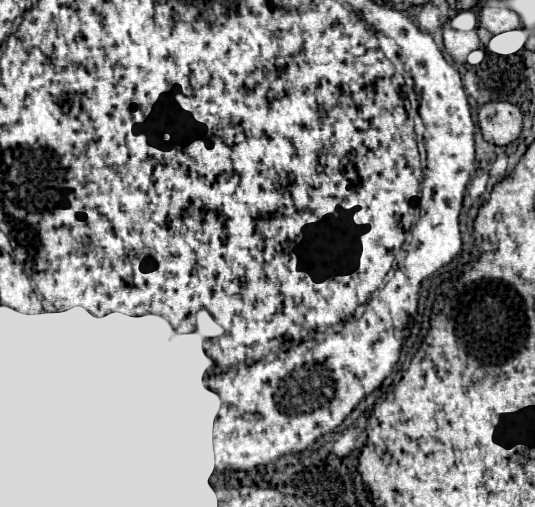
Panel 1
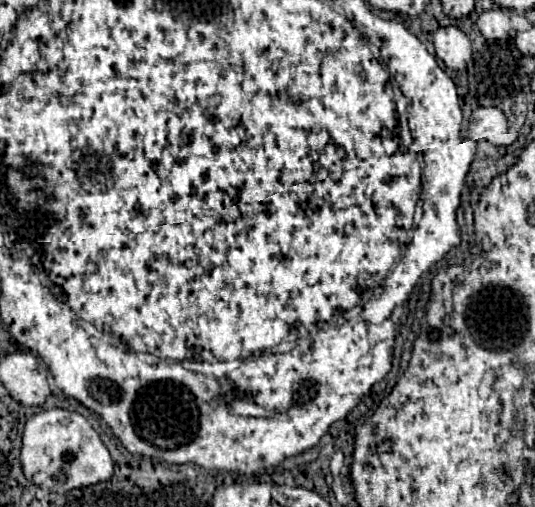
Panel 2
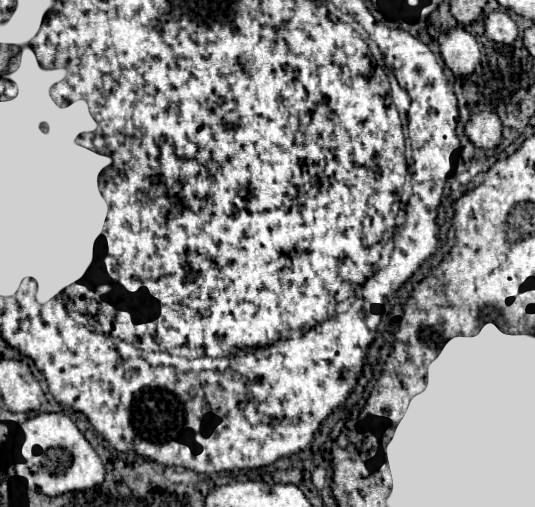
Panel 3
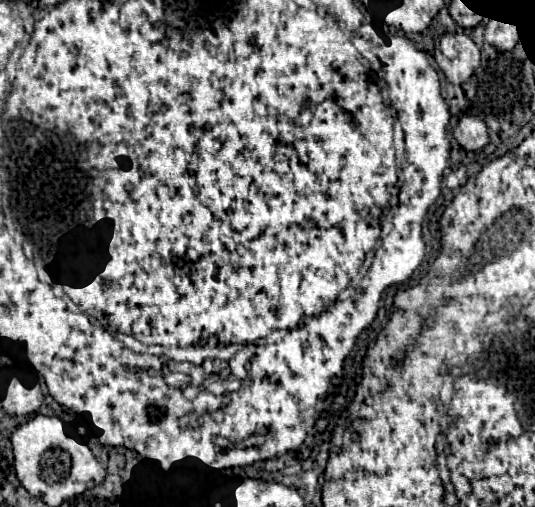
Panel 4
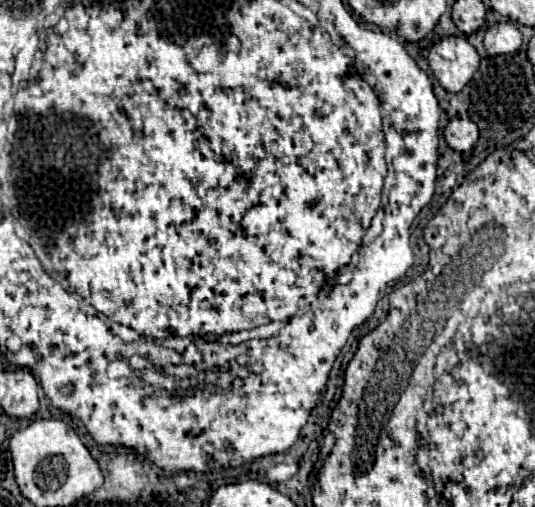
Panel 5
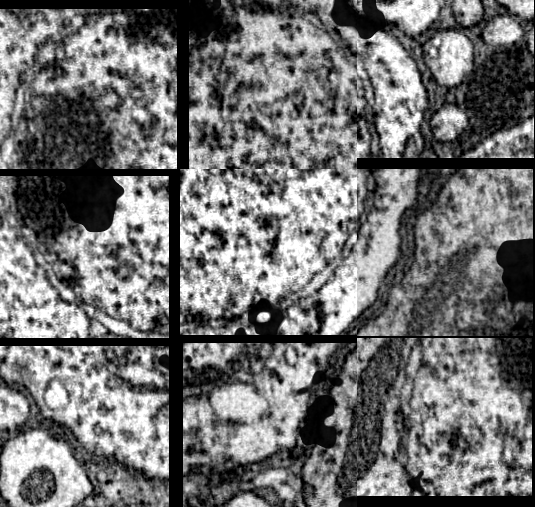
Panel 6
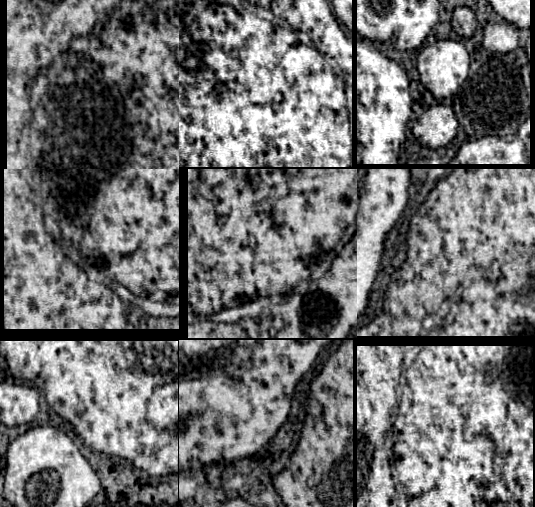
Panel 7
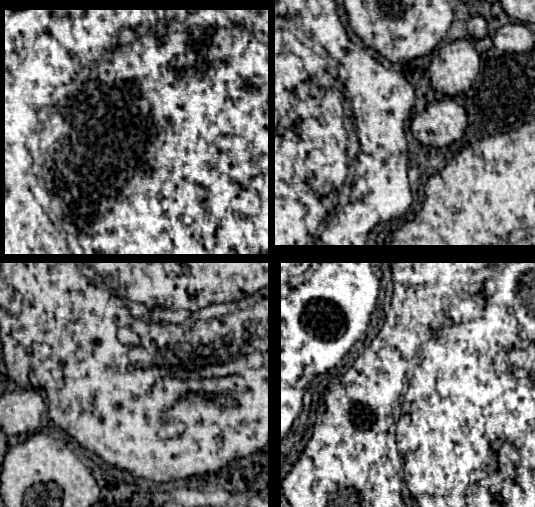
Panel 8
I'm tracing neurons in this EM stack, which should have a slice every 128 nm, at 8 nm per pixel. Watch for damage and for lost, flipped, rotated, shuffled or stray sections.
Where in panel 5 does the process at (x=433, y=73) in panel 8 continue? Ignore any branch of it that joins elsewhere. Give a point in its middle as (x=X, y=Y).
(x=453, y=74)

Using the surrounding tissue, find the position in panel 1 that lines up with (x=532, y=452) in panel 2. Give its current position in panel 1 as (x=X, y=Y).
(x=525, y=453)

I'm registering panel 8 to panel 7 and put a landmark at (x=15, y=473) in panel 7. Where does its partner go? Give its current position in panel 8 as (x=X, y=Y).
(x=16, y=480)

